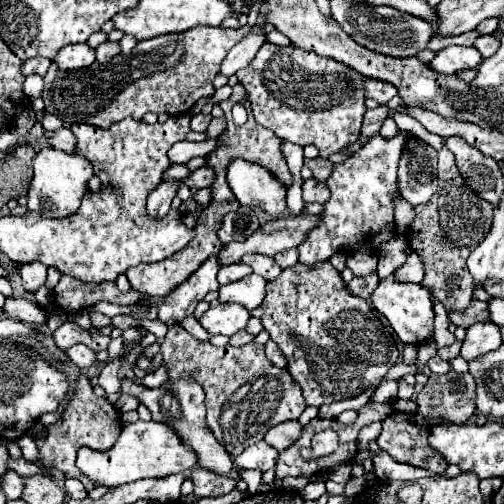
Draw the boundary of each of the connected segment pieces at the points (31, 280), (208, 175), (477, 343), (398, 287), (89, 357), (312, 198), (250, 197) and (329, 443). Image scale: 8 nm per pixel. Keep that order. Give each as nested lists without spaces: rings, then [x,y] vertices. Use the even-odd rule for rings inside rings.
[[[23,264],[21,268],[21,280],[23,280],[23,288],[31,294],[35,294],[43,284],[45,284],[45,278],[47,278],[47,266],[43,264]]]
[[[203,166],[199,170],[195,170],[189,178],[181,180],[185,186],[197,186],[197,188],[211,188],[215,182],[215,170],[209,166]]]
[[[477,322],[467,328],[467,336],[461,346],[461,356],[465,360],[473,360],[499,346],[501,346],[499,328],[493,322]]]
[[[387,276],[371,294],[371,302],[375,310],[389,320],[403,344],[423,344],[433,336],[433,302],[429,290],[421,284],[403,284],[397,282],[395,276]]]
[[[75,344],[65,354],[79,368],[89,368],[95,362],[95,352],[91,348],[87,348],[85,344]]]
[[[315,178],[305,180],[305,184],[303,184],[303,200],[305,202],[325,204],[329,200],[329,188],[327,188],[327,184],[319,182]]]
[[[243,158],[231,160],[227,166],[227,184],[239,204],[259,206],[267,214],[281,216],[287,208],[285,186],[263,166]]]
[[[323,430],[311,438],[311,448],[301,448],[301,456],[305,460],[315,460],[331,454],[335,448],[337,448],[337,434],[333,430]]]

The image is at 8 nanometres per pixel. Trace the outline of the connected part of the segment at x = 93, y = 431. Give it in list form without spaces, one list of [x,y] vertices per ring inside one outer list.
[[[85,376],[79,378],[79,386],[77,386],[77,392],[73,394],[73,398],[67,402],[65,406],[65,412],[63,412],[63,418],[49,426],[47,430],[47,436],[45,438],[37,438],[37,448],[39,448],[39,454],[41,454],[41,466],[43,468],[59,468],[67,478],[77,478],[84,485],[87,491],[92,490],[93,482],[85,476],[81,476],[81,472],[77,472],[77,466],[75,466],[75,460],[77,460],[77,450],[83,446],[98,451],[106,451],[110,449],[117,441],[122,426],[119,424],[121,420],[121,413],[112,404],[109,404],[105,397],[99,397],[89,380]]]

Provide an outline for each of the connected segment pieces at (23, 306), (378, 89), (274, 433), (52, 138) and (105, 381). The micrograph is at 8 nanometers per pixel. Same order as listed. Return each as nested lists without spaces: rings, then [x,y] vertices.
[[[25,298],[7,300],[3,310],[5,310],[7,318],[15,318],[15,320],[21,320],[21,322],[37,326],[37,328],[43,328],[45,322],[47,322],[47,314],[37,304],[29,302]]]
[[[367,78],[365,88],[367,88],[367,98],[377,100],[379,104],[387,104],[397,94],[397,88],[393,88],[393,84],[385,84],[381,80],[377,82],[373,78]]]
[[[295,420],[291,422],[285,422],[285,424],[277,424],[275,428],[271,428],[265,436],[265,440],[275,446],[279,452],[289,448],[289,444],[295,444],[299,438],[301,438],[301,432],[303,432],[303,426]]]
[[[61,128],[61,130],[55,130],[51,134],[45,134],[45,140],[53,148],[59,148],[59,150],[65,150],[71,154],[75,152],[75,138],[71,136],[69,128]]]
[[[121,360],[105,364],[105,368],[99,374],[99,386],[105,390],[105,394],[117,394],[121,390],[121,380],[119,380],[119,368]]]

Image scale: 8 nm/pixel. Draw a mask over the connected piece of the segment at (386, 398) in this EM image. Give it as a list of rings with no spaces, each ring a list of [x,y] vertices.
[[[389,380],[381,384],[381,388],[377,388],[371,400],[381,402],[381,404],[393,404],[393,400],[397,400],[397,380]]]

